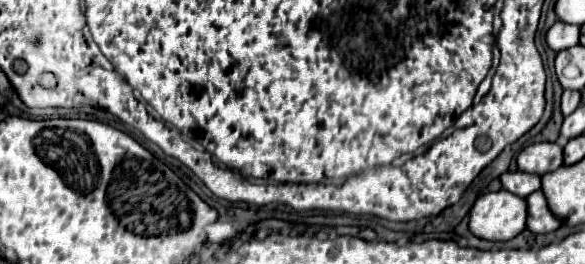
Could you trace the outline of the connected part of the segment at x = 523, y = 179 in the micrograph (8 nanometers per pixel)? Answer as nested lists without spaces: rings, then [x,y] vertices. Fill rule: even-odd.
[[[507,171],[507,173],[503,173],[499,179],[501,179],[503,189],[507,189],[507,191],[519,195],[519,197],[527,197],[529,193],[541,189],[541,185],[539,185],[541,179],[535,177],[535,175],[531,175],[531,173],[521,173],[521,171],[509,173],[509,171]]]

